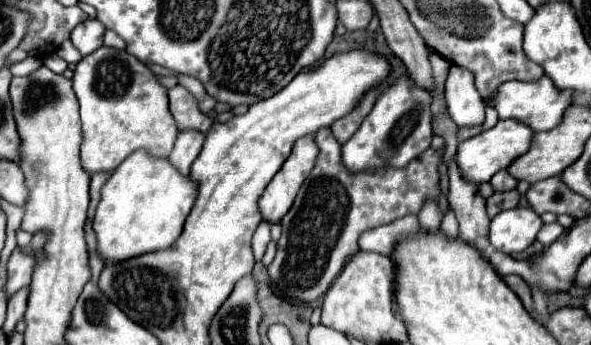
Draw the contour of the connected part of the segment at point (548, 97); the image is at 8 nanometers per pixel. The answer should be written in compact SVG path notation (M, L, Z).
M542 76L536 82L504 82L498 90L496 90L496 98L492 98L492 102L488 102L488 106L498 110L498 116L502 120L506 118L516 118L526 122L534 132L540 130L552 130L556 128L562 118L566 108L572 104L572 90L558 90L552 80L548 76Z

